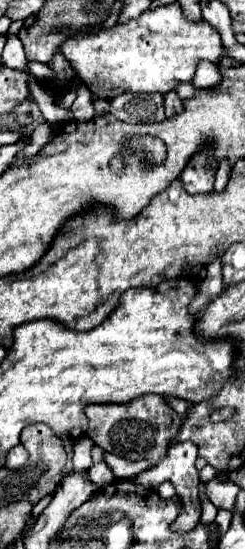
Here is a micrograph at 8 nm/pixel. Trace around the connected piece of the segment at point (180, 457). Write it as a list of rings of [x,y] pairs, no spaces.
[[[173,442],[169,446],[169,452],[167,456],[155,464],[153,468],[147,468],[143,470],[141,474],[133,476],[133,478],[127,478],[131,484],[137,484],[137,486],[147,486],[147,488],[157,488],[157,484],[169,480],[173,482],[175,490],[177,490],[177,496],[181,498],[183,502],[183,508],[181,508],[181,516],[175,520],[173,528],[179,530],[179,532],[187,532],[189,528],[193,528],[199,518],[201,518],[201,504],[199,504],[199,490],[197,490],[197,484],[199,484],[199,470],[195,468],[195,462],[197,462],[197,446],[193,442]]]

